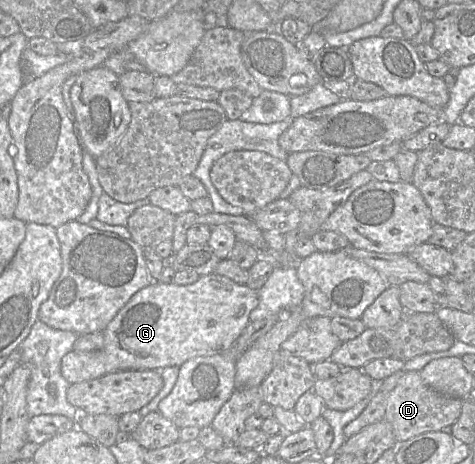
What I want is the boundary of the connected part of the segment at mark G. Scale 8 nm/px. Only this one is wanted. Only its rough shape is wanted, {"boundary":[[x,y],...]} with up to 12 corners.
{"boundary":[[153,281],[70,351],[70,384],[227,351],[258,292]]}

